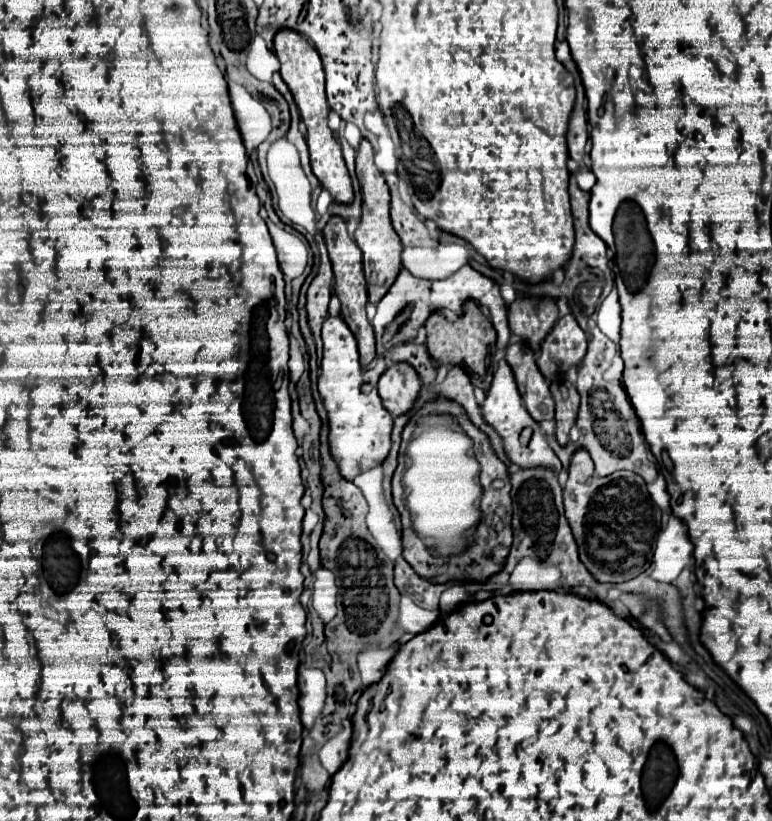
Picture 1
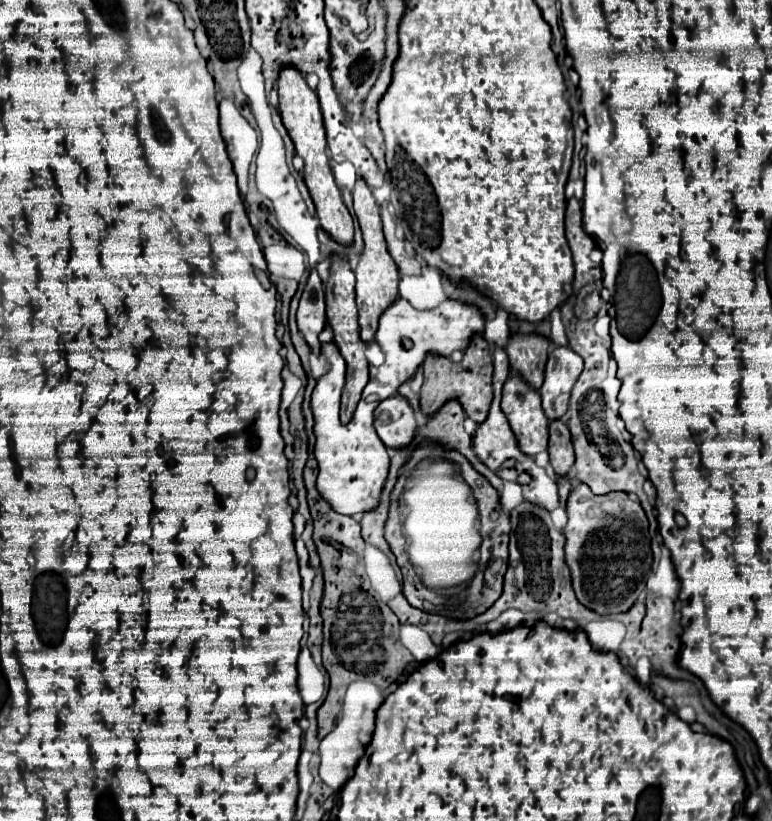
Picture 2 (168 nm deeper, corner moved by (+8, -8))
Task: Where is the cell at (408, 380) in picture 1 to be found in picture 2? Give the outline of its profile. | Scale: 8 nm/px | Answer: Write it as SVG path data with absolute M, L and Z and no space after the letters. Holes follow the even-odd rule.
M399 393L379 401L375 409L375 429L387 447L397 449L409 445L417 429L409 401Z

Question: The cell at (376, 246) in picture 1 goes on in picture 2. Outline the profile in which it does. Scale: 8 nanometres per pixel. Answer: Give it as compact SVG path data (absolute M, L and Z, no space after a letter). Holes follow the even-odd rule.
M357 177L355 189L353 189L353 207L355 207L355 215L359 219L361 231L363 231L363 253L359 257L359 263L355 267L355 277L357 277L357 285L355 285L355 293L357 293L357 309L359 309L359 327L361 327L361 339L363 341L371 341L375 331L377 331L377 321L379 315L391 305L391 301L397 299L399 291L397 291L397 283L399 283L399 269L395 265L395 261L391 259L385 239L383 239L383 231L381 231L381 217L379 217L379 205L375 203L375 197L369 189L369 185Z

